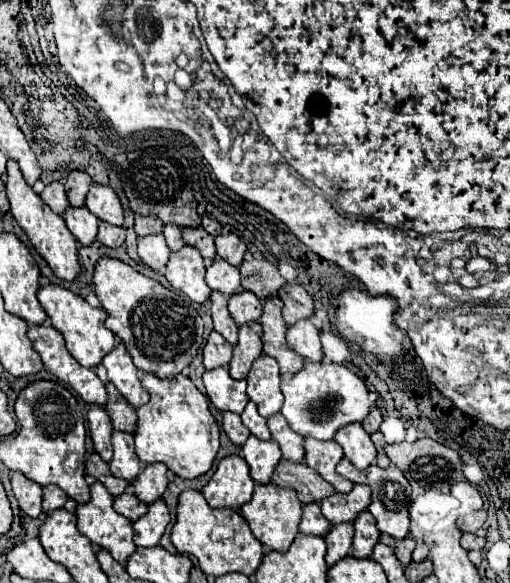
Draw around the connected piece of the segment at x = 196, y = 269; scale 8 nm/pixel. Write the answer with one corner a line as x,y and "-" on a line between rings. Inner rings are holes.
183,246
179,252
171,254
165,278
175,290
185,292
193,302
203,304
211,294
211,288
205,282
205,264
195,246

